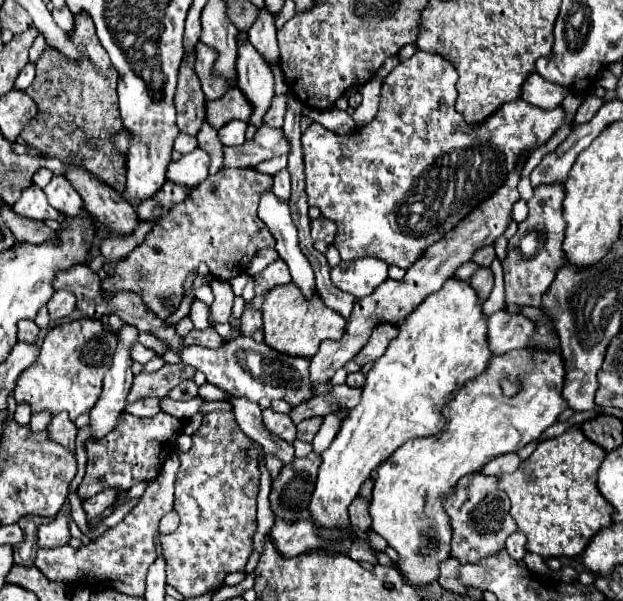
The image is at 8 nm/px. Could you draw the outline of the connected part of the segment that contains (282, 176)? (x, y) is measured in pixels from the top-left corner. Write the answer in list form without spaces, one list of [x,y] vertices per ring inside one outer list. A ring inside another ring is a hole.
[[[287,168],[279,170],[279,172],[273,176],[273,192],[277,194],[277,198],[289,200],[289,196],[291,196],[291,178],[289,178]]]

